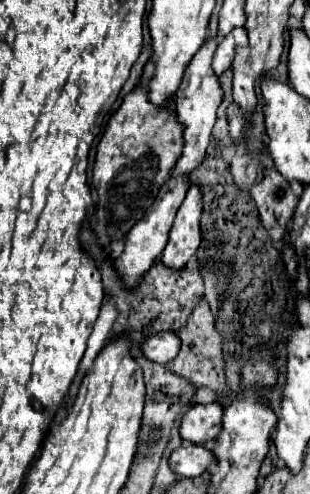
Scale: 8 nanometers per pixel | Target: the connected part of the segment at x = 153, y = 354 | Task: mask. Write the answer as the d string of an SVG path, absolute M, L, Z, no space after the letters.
M159 331L151 335L143 345L143 353L157 363L169 363L173 357L177 357L179 349L181 339L177 339L175 331Z

